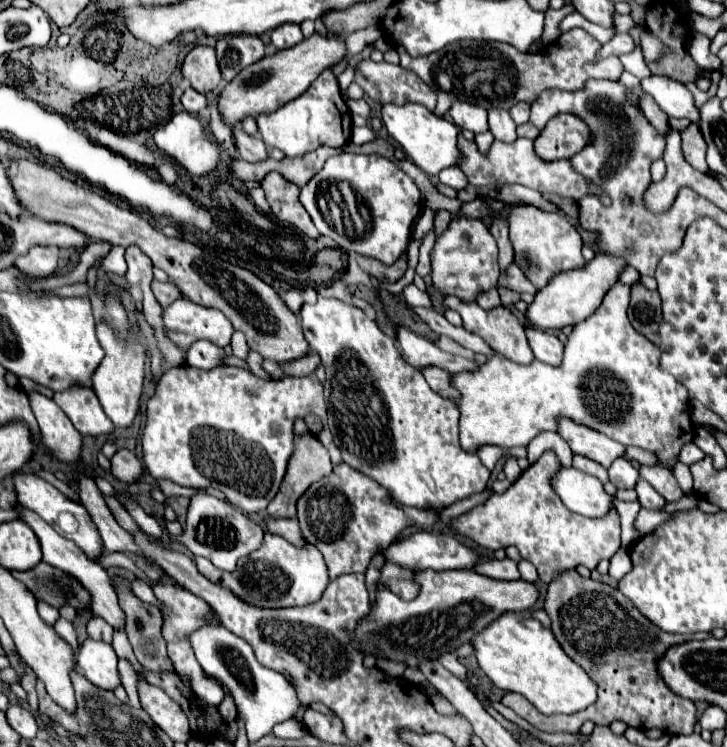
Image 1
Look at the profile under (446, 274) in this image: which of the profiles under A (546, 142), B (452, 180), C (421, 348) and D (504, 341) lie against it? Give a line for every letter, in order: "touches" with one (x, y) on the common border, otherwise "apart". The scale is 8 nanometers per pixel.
A: apart
B: apart
C: apart
D: touches (460, 299)

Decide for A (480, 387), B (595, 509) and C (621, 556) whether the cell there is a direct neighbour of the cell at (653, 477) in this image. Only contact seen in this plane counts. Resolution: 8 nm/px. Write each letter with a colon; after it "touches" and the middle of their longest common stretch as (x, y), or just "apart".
A: touches (664, 466)
B: apart
C: apart

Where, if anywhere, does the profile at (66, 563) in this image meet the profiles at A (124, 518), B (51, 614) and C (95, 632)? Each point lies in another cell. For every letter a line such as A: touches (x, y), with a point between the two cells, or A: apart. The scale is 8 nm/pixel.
A: apart
B: apart
C: touches (105, 620)

